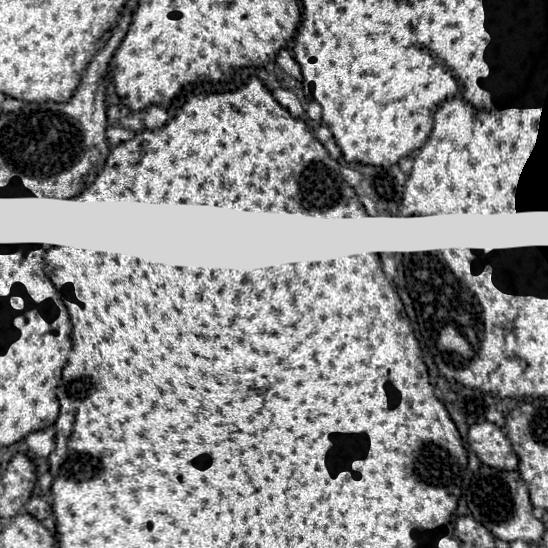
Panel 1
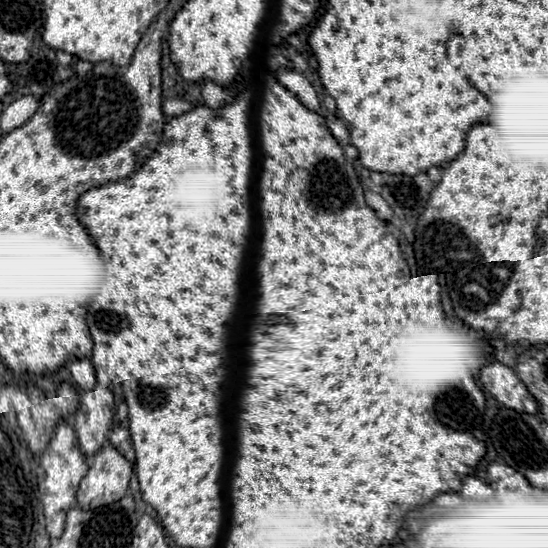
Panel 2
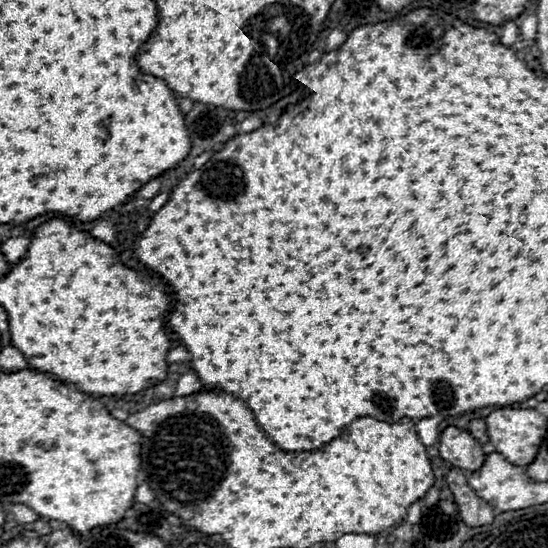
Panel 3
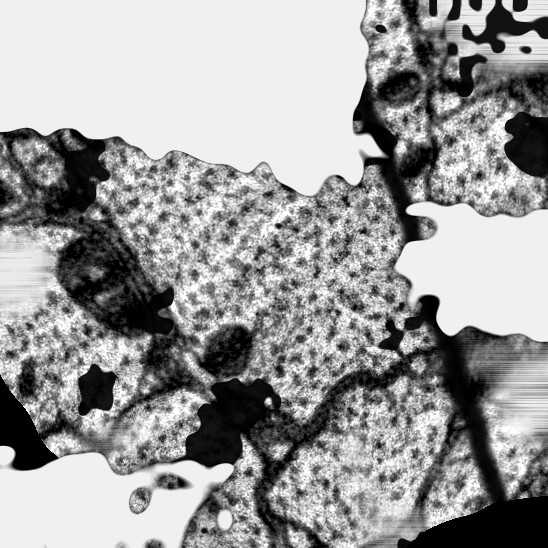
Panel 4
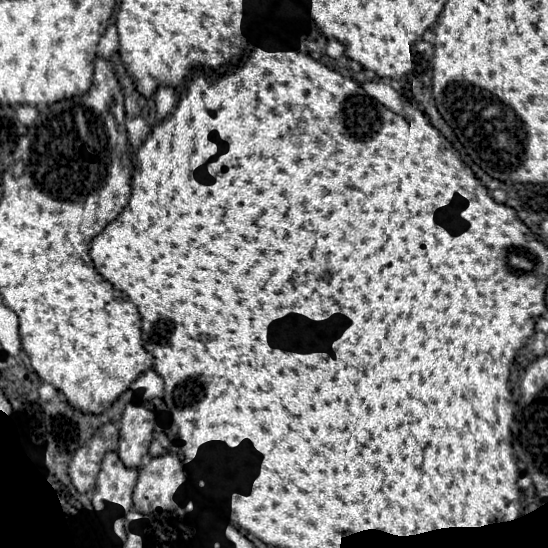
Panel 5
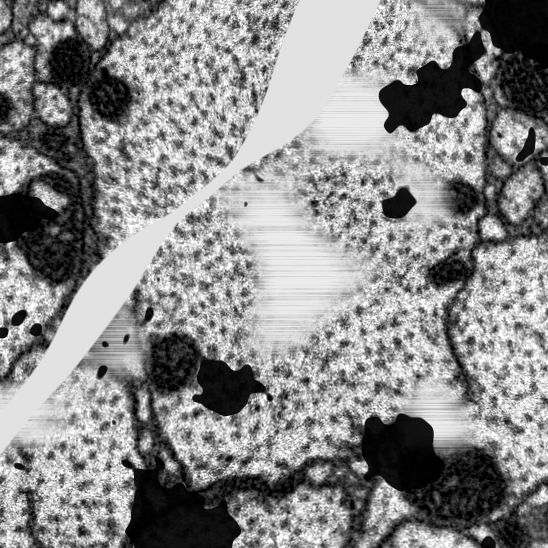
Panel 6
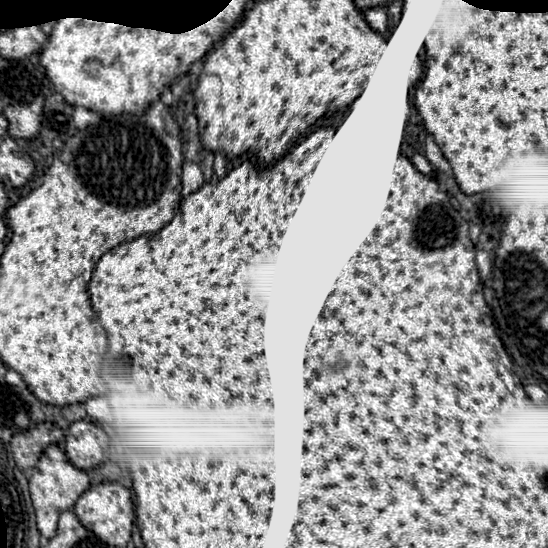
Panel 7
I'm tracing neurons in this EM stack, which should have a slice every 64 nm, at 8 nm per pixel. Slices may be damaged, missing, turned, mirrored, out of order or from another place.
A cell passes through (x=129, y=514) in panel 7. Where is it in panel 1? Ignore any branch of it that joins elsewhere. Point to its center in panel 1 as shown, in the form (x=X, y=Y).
(x=26, y=543)

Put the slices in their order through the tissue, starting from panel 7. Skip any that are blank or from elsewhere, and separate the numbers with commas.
7, 3, 4, 5, 6, 1, 2

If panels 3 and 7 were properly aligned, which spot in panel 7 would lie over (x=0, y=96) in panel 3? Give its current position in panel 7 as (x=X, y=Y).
(x=542, y=21)

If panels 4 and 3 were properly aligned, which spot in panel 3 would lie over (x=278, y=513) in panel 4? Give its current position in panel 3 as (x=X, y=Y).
(x=39, y=233)

